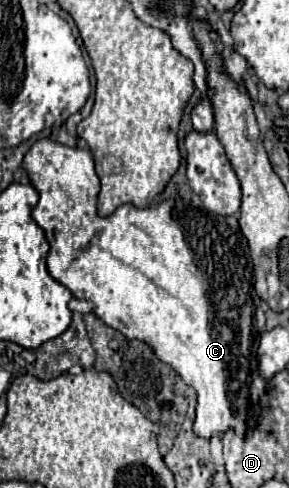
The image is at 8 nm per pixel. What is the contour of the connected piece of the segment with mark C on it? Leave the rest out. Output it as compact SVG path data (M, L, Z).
M39 139L29 149L23 169L39 193L33 219L45 231L51 245L47 255L51 277L65 285L73 297L89 299L103 323L115 327L127 339L147 343L157 359L173 367L195 389L197 417L193 431L197 437L223 437L229 429L245 437L255 429L261 413L259 401L271 391L269 381L257 373L257 347L265 331L265 313L253 289L253 263L237 217L213 215L181 197L163 199L159 205L145 209L123 205L117 213L101 217L97 213L100 179L91 153L51 139Z

